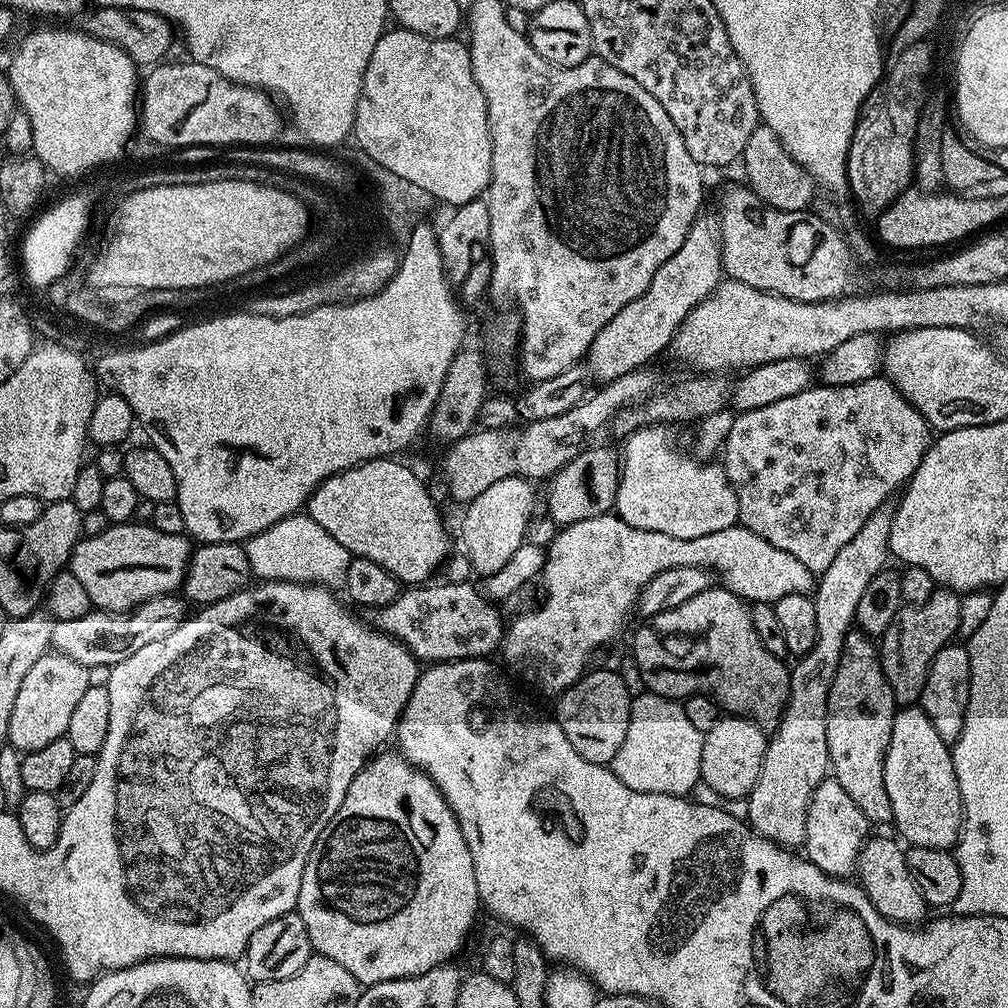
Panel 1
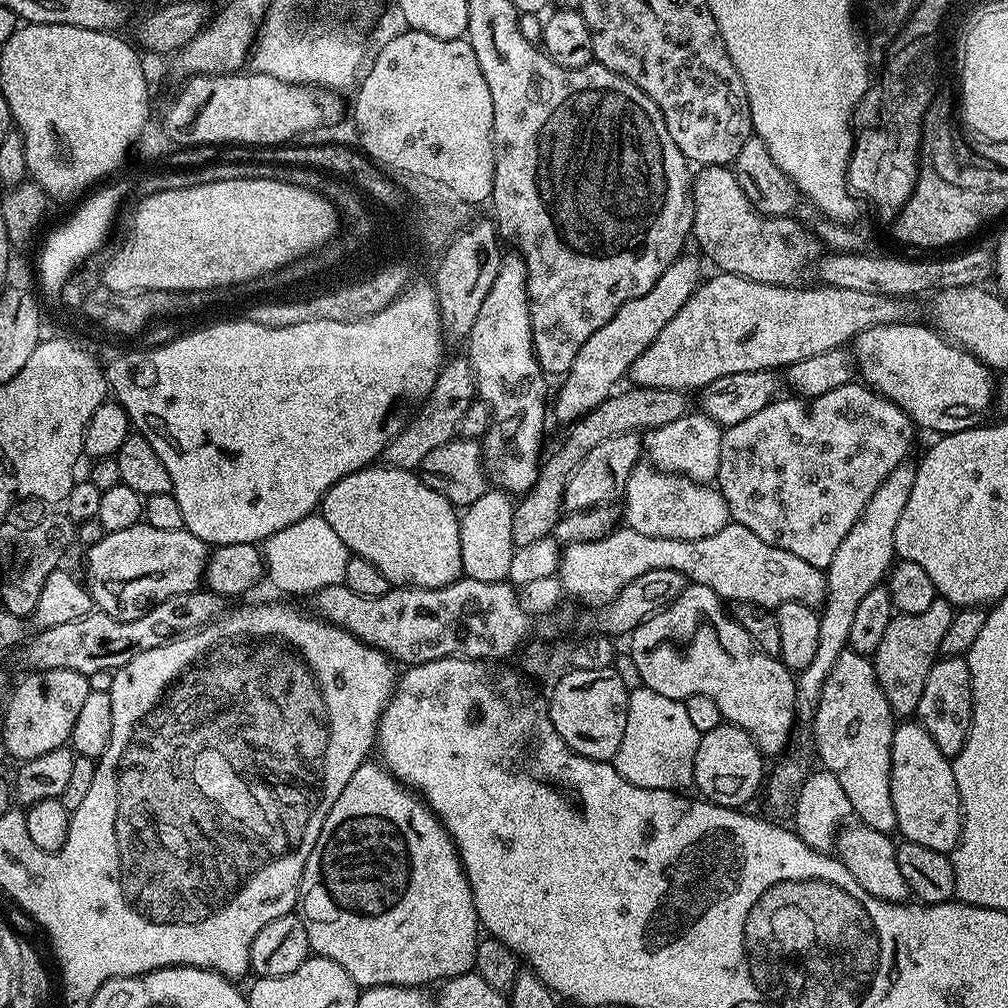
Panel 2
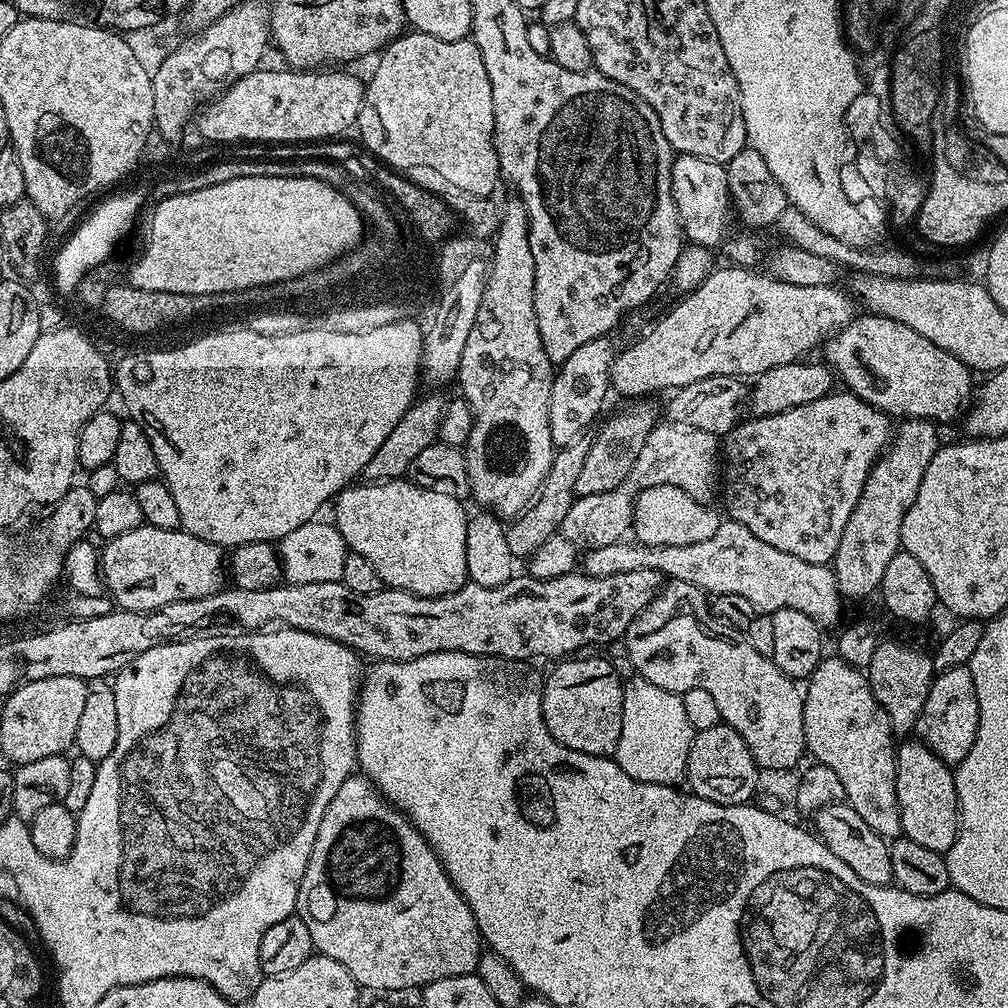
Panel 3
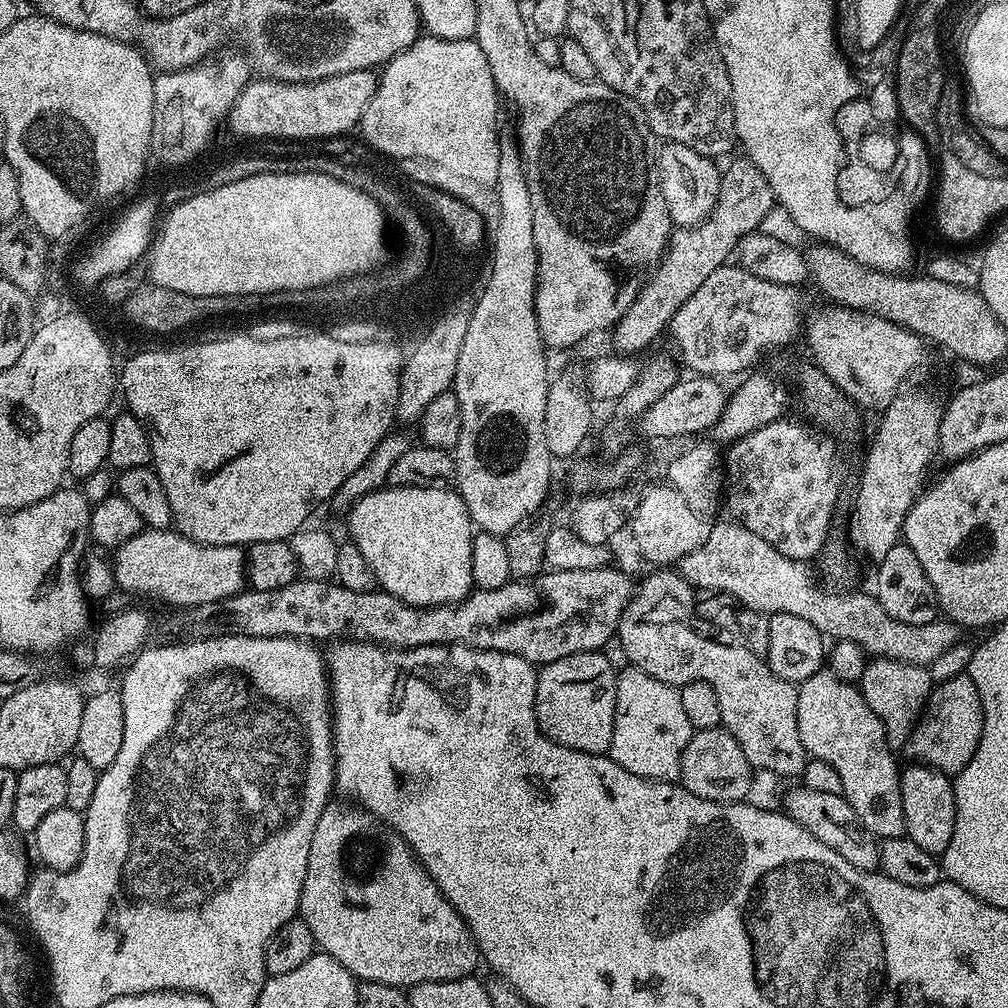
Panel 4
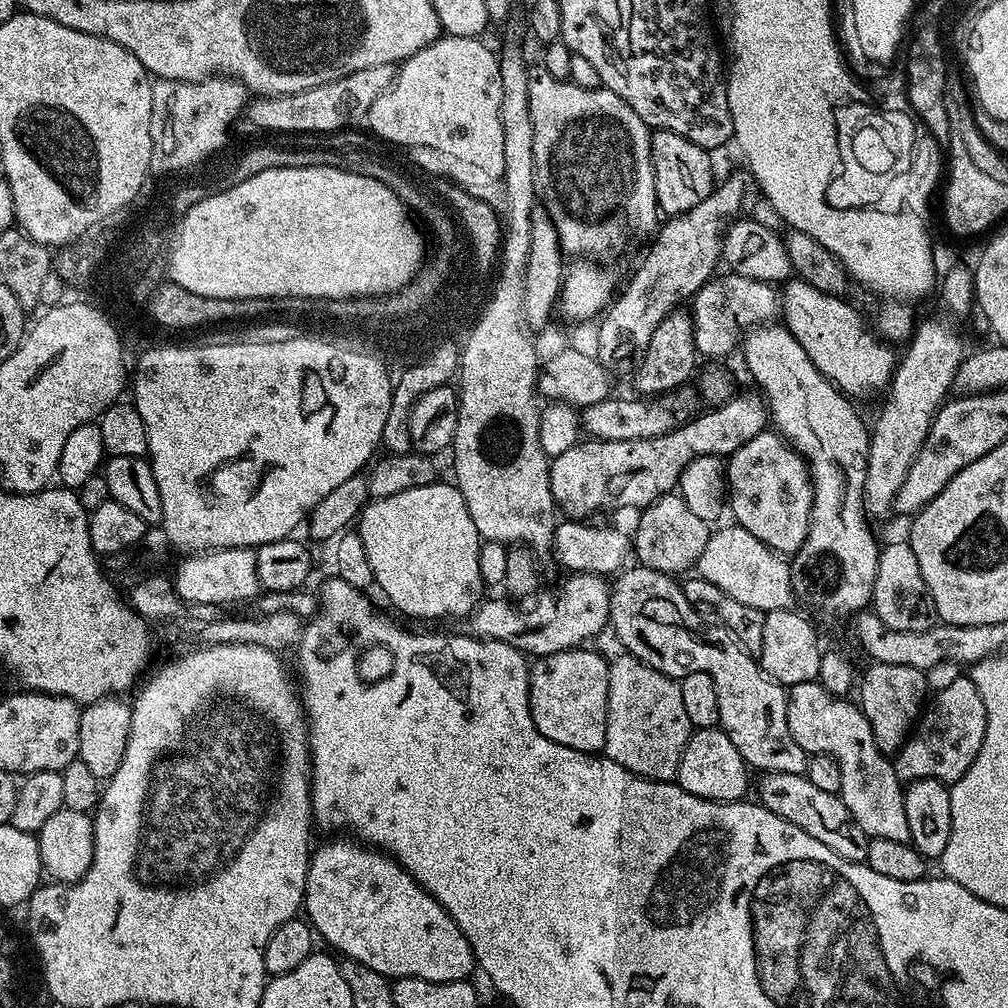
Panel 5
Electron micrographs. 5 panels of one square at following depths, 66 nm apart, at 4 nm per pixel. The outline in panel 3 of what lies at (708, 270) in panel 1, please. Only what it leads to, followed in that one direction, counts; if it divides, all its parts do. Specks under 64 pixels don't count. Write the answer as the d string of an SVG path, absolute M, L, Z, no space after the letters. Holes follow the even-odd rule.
M599 336L597 340L586 342L586 346L578 346L578 350L574 350L574 354L570 354L570 358L566 358L566 362L562 362L553 375L550 438L556 448L574 442L597 423L596 415L603 410L604 399L610 396L610 373L617 354L617 349L612 348L610 341L608 336Z

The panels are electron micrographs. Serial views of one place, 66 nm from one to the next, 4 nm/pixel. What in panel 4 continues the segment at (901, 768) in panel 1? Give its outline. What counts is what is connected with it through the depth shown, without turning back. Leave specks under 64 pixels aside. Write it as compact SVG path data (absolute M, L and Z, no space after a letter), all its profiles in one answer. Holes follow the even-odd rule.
M913 763L912 768L904 768L900 773L902 790L902 814L906 814L906 835L908 839L918 842L922 850L931 856L943 857L946 846L954 834L956 821L956 789L953 781L936 768L925 768Z

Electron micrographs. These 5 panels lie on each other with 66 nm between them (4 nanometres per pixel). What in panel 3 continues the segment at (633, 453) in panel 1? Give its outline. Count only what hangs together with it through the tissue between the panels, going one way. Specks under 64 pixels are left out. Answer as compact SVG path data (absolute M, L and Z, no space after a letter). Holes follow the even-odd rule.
M662 485L642 490L633 506L631 531L639 543L648 546L690 546L690 542L702 542L711 538L722 522L722 516L714 507L700 503L678 486Z

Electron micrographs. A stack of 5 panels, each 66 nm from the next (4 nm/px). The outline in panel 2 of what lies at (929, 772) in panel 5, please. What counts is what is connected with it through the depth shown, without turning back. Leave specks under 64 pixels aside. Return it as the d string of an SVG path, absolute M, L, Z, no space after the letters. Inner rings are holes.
M945 656L926 674L926 686L922 686L922 698L918 698L915 710L919 723L924 725L926 734L934 738L934 746L950 758L962 750L972 725L972 679L970 666L963 656Z

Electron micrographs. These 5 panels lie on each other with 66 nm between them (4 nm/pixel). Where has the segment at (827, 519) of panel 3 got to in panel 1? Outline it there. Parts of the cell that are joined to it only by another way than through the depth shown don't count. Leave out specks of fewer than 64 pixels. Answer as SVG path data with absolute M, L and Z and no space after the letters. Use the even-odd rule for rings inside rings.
M877 374L866 382L858 382L850 386L837 388L813 386L802 390L802 394L794 394L794 398L782 398L782 402L770 402L770 406L758 406L758 410L739 413L733 422L729 436L724 440L722 463L726 478L738 498L739 523L754 534L758 534L758 538L766 538L770 546L778 546L778 550L786 550L786 554L794 554L794 558L798 558L802 566L806 566L814 574L819 574L826 570L826 566L830 566L830 562L834 562L838 550L842 550L842 546L846 546L846 542L850 542L850 538L854 538L854 534L858 534L858 530L866 526L870 514L885 507L889 503L888 499L892 495L895 497L907 485L912 479L914 470L918 470L922 458L928 453L929 443L930 429L922 414L918 414L915 406L906 402L906 398L892 385L891 380Z

